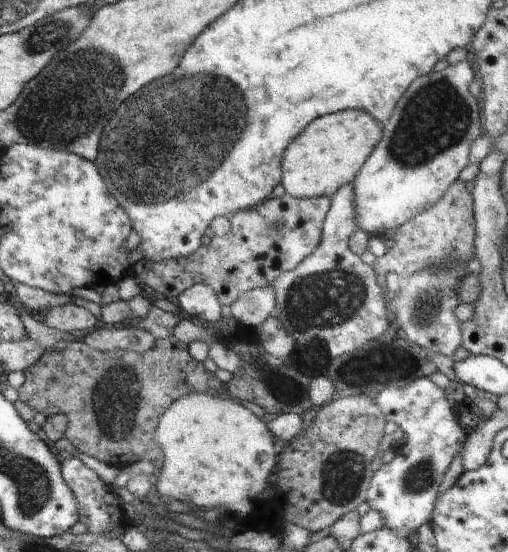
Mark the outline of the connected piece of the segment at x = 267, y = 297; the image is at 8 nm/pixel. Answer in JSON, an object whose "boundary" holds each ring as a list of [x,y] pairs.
{"boundary":[[[272,285],[264,289],[254,289],[248,293],[242,293],[236,303],[231,306],[231,316],[239,323],[247,324],[252,329],[257,330],[260,325],[267,321],[274,312],[276,301],[274,299],[274,289]]]}

